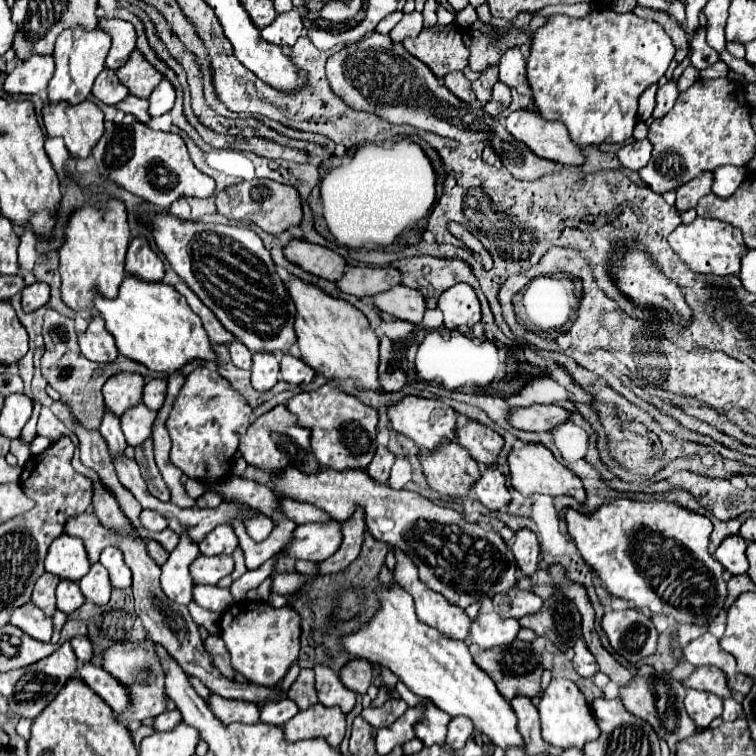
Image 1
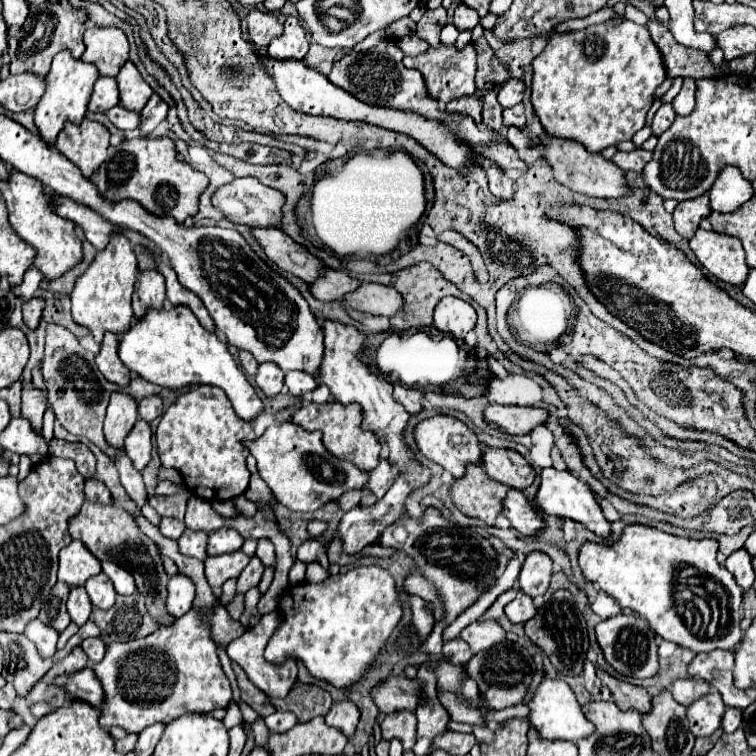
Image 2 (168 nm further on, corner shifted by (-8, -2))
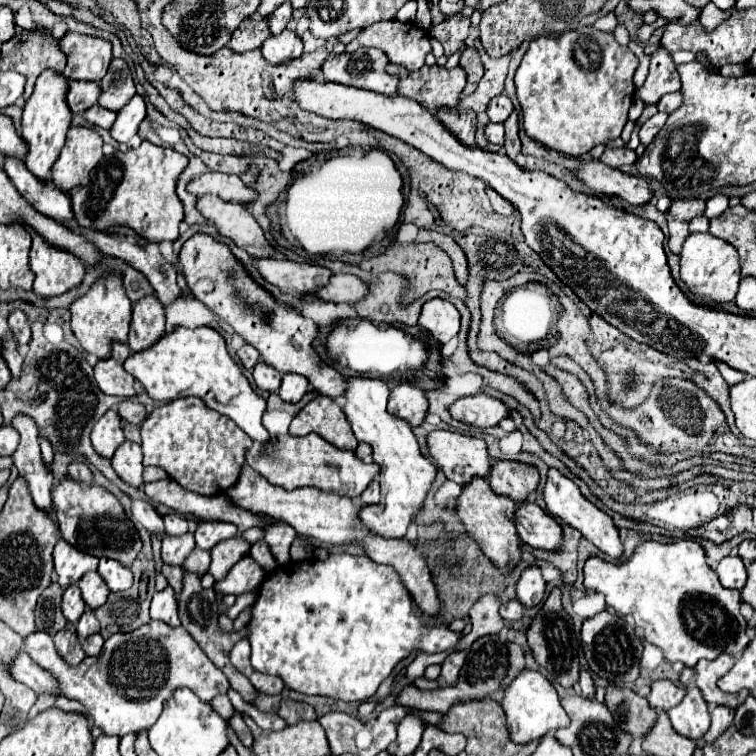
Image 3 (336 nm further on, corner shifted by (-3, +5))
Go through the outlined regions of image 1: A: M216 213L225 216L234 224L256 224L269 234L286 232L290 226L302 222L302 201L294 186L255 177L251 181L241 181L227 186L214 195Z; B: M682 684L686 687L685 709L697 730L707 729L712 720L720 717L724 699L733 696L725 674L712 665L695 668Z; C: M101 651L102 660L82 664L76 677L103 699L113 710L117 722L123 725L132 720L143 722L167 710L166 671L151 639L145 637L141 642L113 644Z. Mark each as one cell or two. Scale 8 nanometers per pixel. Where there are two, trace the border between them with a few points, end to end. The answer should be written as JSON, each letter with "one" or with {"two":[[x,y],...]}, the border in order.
{"A":"one","B":{"two":[[686,689],[704,690],[716,693],[724,698]]},"C":{"two":[[99,663],[103,669],[110,673],[126,689],[130,700],[129,704],[115,715]]}}

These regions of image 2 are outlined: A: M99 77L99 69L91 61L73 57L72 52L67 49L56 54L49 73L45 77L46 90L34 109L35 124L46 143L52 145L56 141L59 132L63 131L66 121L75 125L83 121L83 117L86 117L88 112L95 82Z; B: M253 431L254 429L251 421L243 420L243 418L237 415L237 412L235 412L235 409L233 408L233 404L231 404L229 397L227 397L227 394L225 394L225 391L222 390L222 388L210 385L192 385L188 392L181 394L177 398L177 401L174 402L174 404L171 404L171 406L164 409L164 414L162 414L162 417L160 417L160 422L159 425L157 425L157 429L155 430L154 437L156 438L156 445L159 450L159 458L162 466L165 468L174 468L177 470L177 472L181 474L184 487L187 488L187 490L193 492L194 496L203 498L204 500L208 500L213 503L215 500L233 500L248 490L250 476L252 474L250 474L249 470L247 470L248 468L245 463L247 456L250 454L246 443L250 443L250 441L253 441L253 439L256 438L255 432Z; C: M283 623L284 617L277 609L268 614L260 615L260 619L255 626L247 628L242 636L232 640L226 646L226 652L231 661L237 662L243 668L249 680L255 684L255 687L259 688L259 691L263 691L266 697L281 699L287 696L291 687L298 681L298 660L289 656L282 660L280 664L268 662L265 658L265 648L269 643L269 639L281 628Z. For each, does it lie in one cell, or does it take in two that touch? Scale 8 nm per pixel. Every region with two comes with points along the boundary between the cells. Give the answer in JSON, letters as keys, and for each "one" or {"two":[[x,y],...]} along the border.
{"A":"one","B":"one","C":"one"}

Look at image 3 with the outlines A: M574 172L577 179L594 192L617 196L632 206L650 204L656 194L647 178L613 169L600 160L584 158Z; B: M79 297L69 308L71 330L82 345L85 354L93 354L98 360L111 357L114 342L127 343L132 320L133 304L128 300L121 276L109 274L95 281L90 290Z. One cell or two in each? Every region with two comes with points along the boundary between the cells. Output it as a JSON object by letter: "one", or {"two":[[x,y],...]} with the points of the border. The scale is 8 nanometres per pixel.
{"A":"one","B":"one"}

